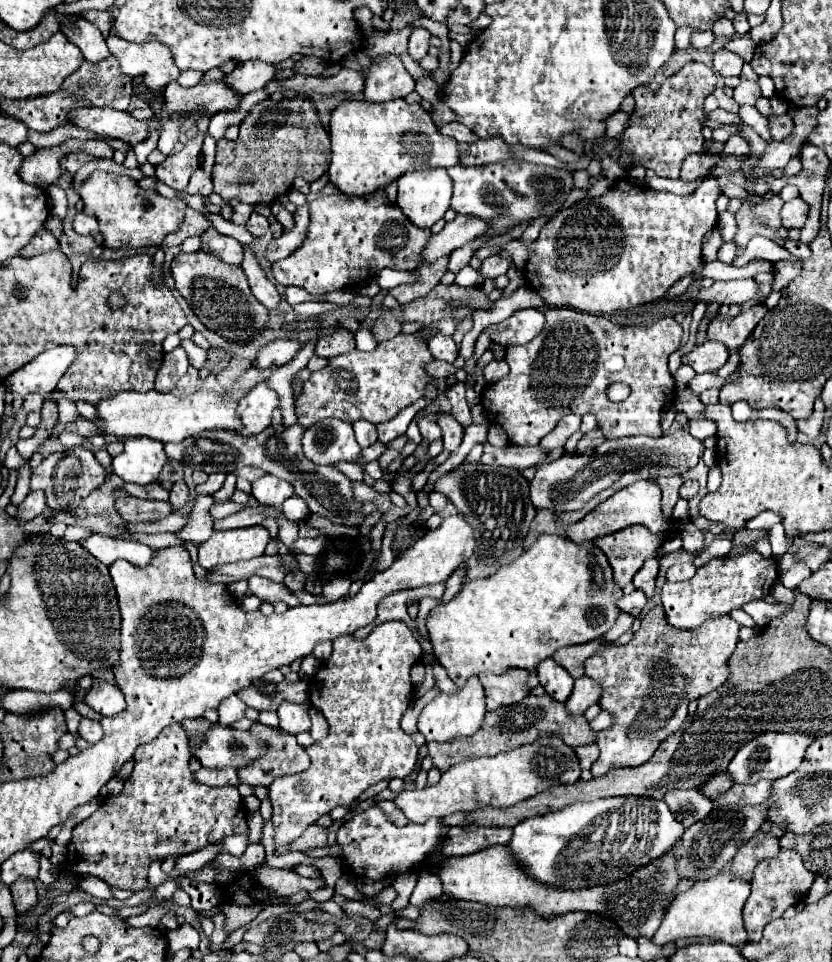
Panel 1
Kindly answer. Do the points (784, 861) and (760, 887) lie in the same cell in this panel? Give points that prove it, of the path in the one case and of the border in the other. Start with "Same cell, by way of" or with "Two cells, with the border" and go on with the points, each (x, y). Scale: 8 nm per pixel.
Same cell, by way of (785, 886)

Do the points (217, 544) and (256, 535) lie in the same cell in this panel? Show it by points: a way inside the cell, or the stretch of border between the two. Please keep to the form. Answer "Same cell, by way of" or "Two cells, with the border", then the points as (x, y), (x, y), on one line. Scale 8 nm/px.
Same cell, by way of (238, 545)

